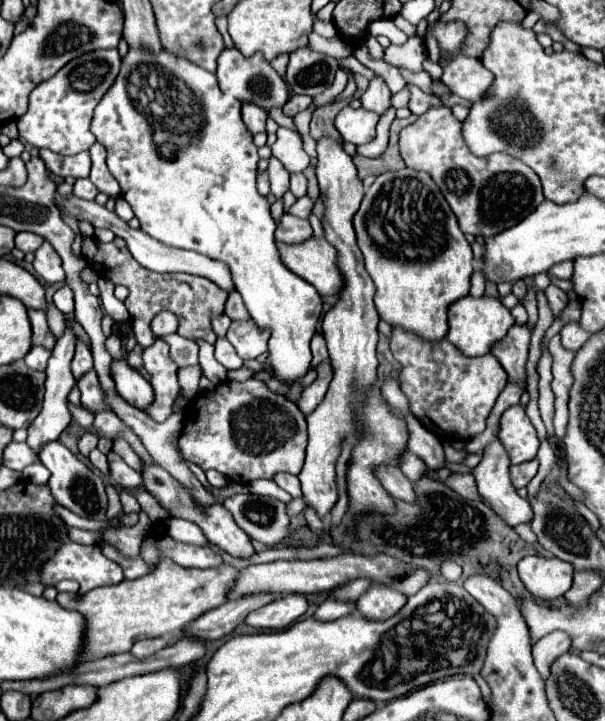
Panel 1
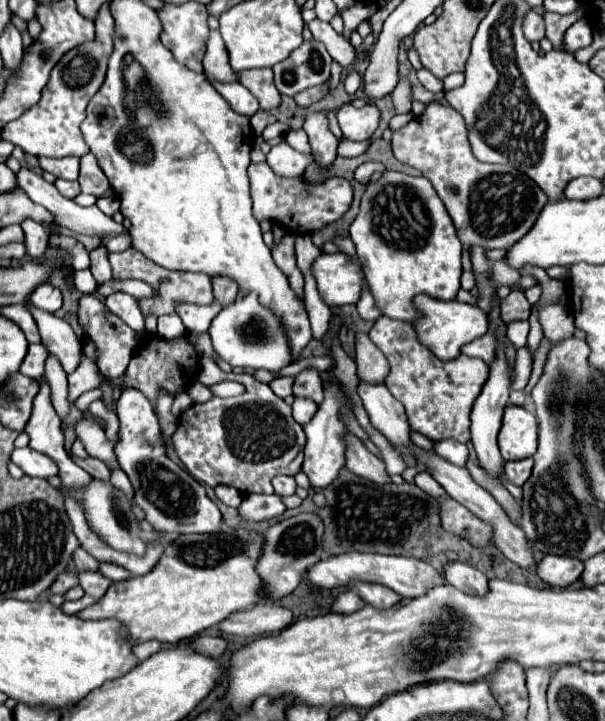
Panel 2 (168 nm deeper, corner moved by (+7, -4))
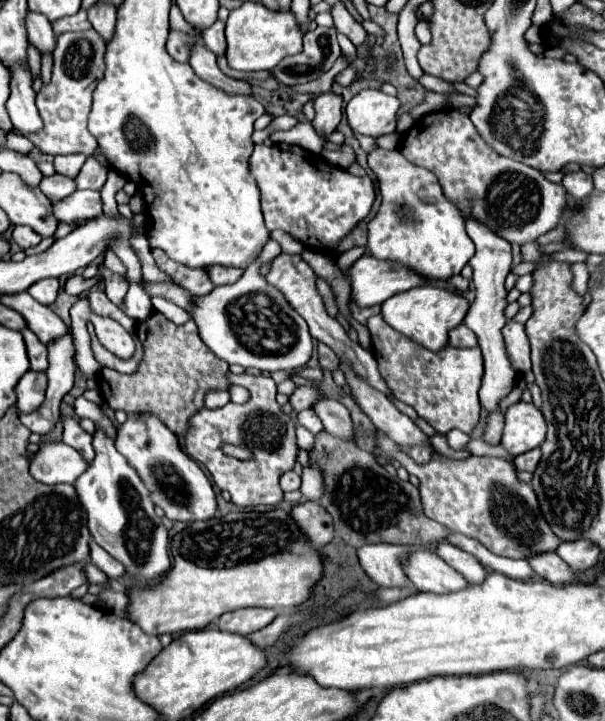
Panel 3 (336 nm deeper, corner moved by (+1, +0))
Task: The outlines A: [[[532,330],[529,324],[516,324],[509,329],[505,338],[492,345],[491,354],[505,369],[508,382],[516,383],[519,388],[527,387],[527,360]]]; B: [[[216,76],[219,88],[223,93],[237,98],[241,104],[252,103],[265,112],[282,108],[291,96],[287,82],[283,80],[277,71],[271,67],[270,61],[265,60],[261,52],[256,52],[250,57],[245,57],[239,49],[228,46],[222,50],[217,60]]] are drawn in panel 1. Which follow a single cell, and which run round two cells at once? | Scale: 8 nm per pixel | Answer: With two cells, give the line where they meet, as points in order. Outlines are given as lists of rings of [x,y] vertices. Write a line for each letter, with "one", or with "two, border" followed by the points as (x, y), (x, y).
A: one
B: one

